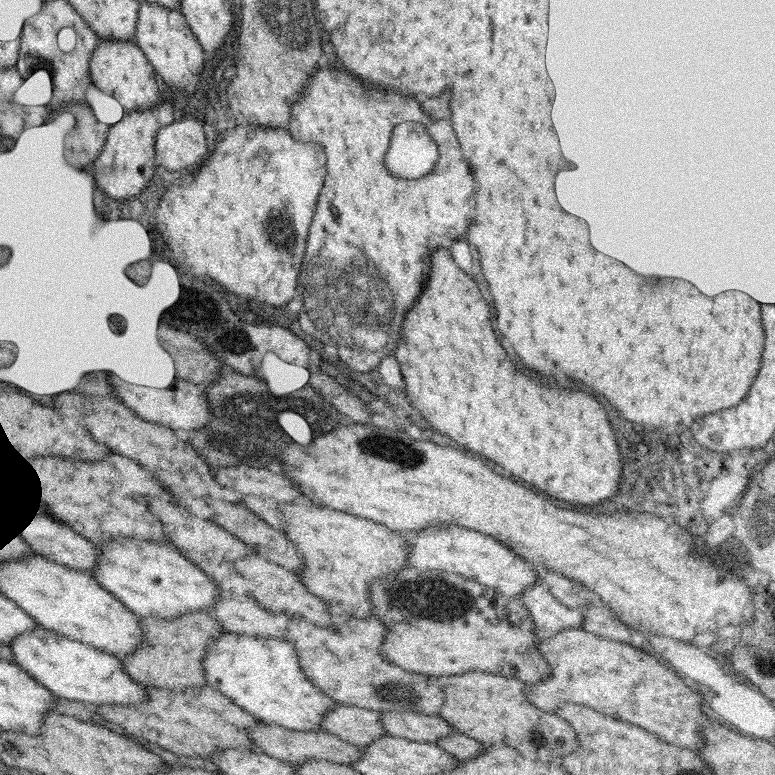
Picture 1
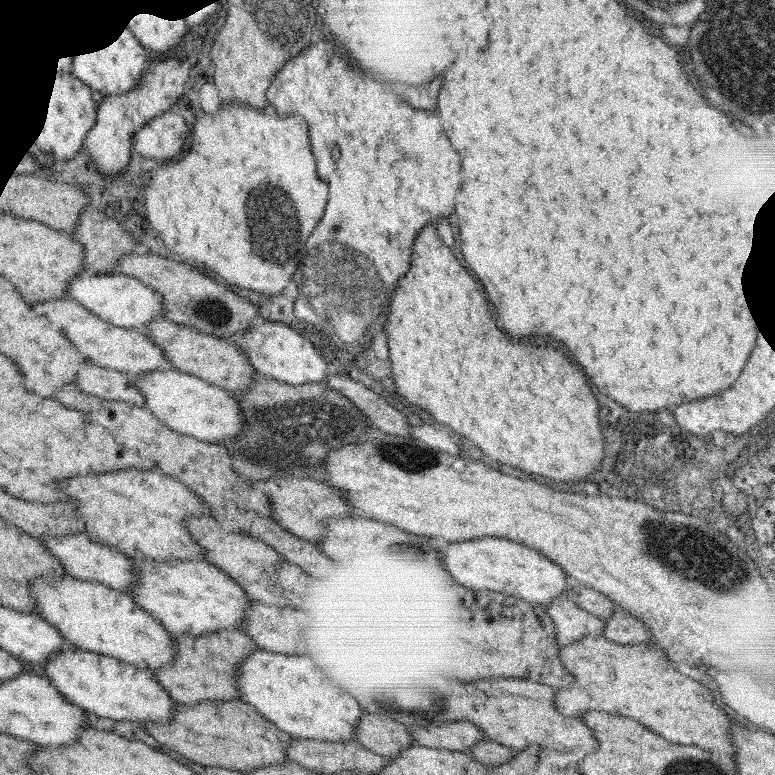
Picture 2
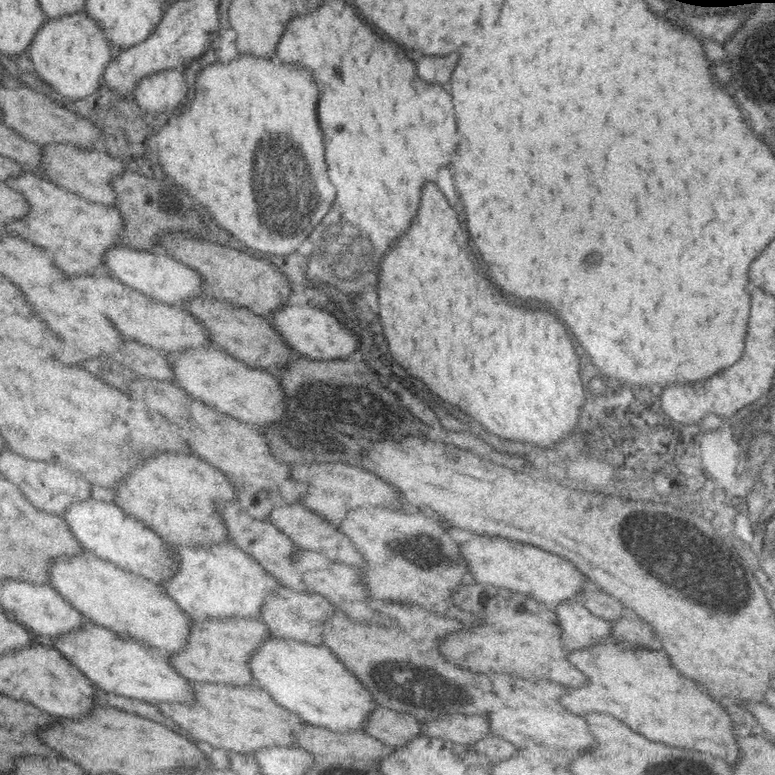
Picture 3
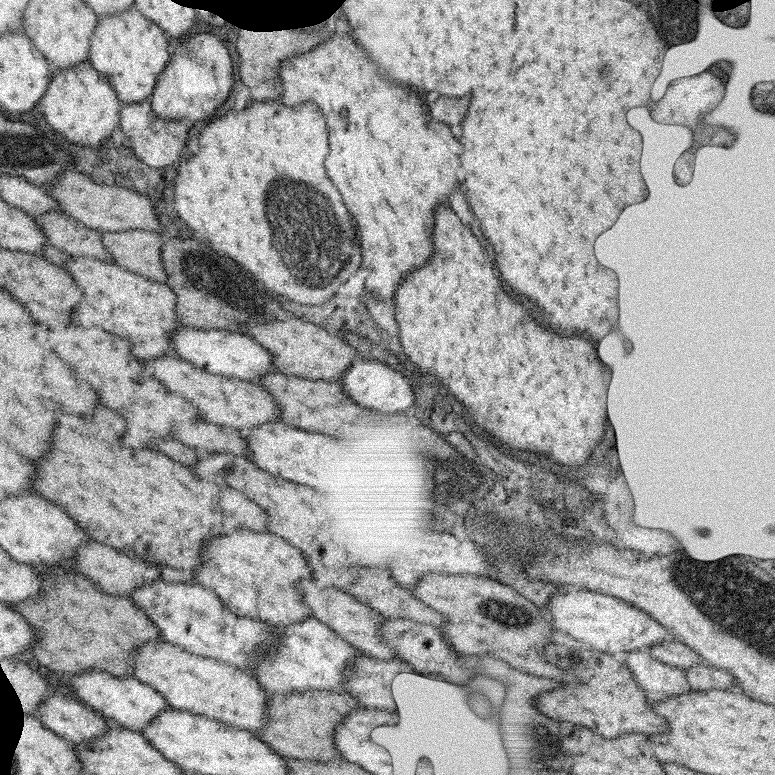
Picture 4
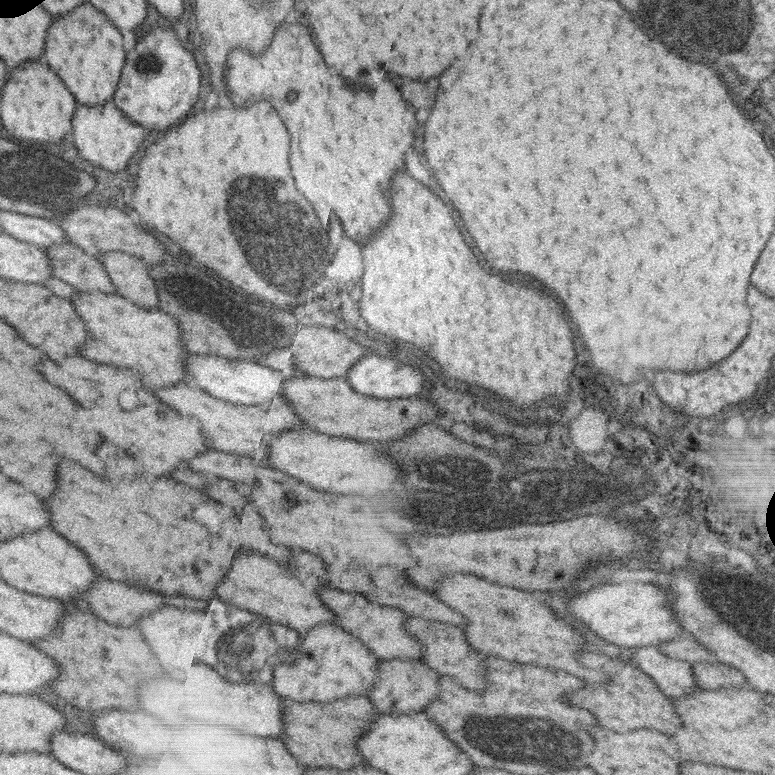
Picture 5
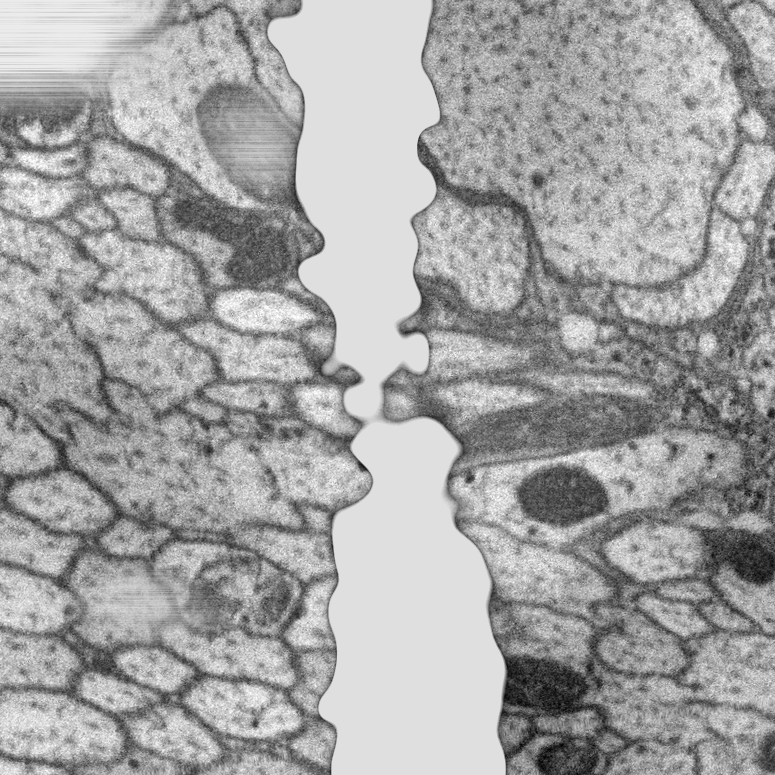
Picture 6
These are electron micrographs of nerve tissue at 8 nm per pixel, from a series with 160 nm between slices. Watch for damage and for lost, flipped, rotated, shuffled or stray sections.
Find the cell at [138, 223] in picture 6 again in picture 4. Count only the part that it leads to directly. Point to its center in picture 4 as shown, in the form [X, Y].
[141, 251]

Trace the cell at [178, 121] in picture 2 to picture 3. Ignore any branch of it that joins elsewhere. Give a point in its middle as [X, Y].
[162, 92]

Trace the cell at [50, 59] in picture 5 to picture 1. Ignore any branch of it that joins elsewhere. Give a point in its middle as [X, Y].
[125, 78]

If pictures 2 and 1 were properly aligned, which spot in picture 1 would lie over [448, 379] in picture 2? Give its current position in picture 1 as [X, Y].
[451, 380]

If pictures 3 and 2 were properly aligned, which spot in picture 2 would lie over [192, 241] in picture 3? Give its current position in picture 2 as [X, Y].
[186, 273]

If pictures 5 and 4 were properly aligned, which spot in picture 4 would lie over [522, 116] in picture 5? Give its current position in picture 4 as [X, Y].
[549, 125]

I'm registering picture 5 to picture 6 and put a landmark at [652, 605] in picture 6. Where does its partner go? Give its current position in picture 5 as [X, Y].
[674, 671]

